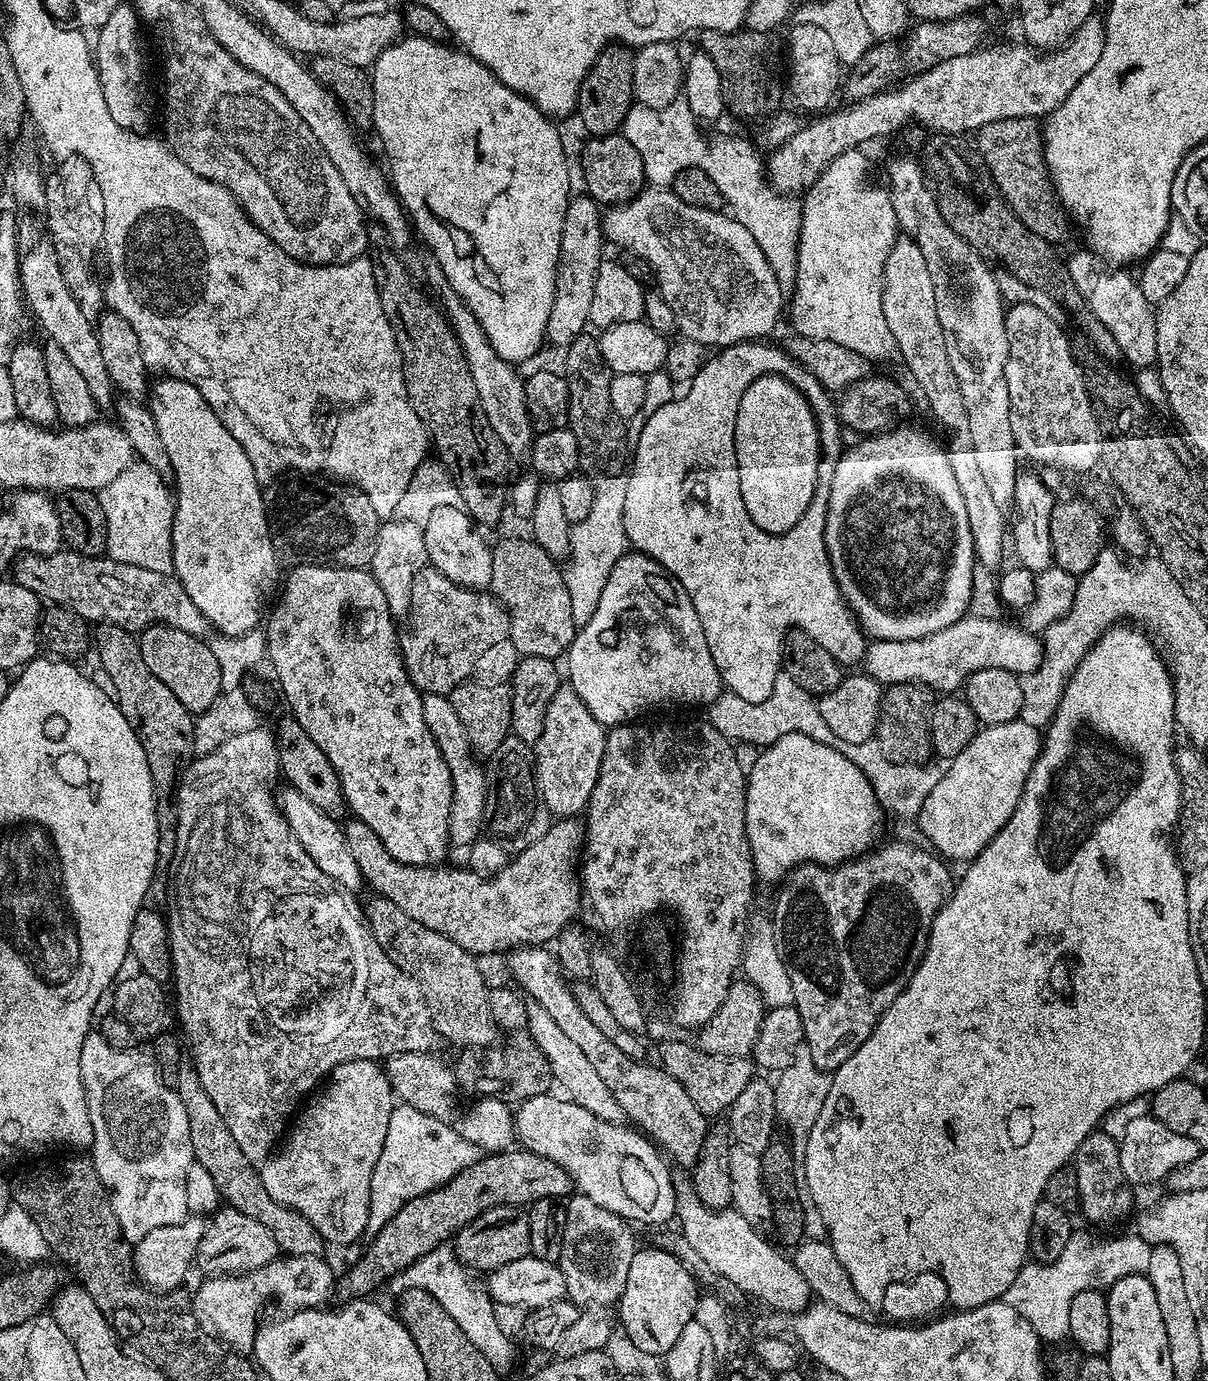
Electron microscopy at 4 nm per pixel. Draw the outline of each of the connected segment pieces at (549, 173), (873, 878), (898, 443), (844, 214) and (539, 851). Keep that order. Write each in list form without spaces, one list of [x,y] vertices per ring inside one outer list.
[[[408,34],[399,44],[391,44],[384,51],[383,64],[384,76],[378,74],[372,76],[374,94],[372,128],[380,135],[380,140],[384,143],[384,152],[388,155],[387,171],[390,173],[390,183],[401,204],[404,205],[404,211],[414,225],[419,239],[421,236],[428,243],[428,248],[432,251],[431,259],[444,271],[448,287],[460,295],[462,302],[466,302],[466,306],[474,314],[474,318],[478,318],[490,346],[494,346],[496,353],[506,363],[520,366],[523,360],[530,359],[540,347],[545,347],[546,344],[550,306],[554,306],[556,267],[560,261],[559,236],[562,234],[562,222],[566,218],[569,199],[574,192],[572,180],[568,177],[568,156],[564,153],[560,132],[552,125],[555,123],[533,100],[528,100],[522,94],[510,90],[510,86],[503,84],[485,64],[447,43]]]
[[[882,844],[873,847],[862,856],[845,860],[844,863],[835,866],[801,864],[797,868],[793,868],[779,885],[780,893],[776,896],[776,905],[772,908],[772,916],[770,914],[772,939],[775,940],[778,954],[786,966],[786,974],[790,974],[790,982],[794,982],[794,1006],[802,1018],[807,1055],[812,1057],[812,1061],[822,1071],[829,1074],[836,1071],[837,1062],[854,1054],[854,1050],[858,1050],[858,1046],[862,1046],[862,1042],[866,1042],[866,1038],[870,1038],[882,1013],[892,1005],[894,998],[898,998],[900,991],[908,985],[913,970],[919,964],[920,959],[924,957],[924,949],[928,946],[928,932],[932,929],[934,918],[940,907],[944,905],[944,901],[951,896],[954,887],[954,876],[952,880],[952,872],[947,868],[949,865],[939,855],[929,851],[927,847],[924,849],[915,848],[912,844]]]
[[[896,428],[869,435],[861,444],[852,449],[841,451],[835,461],[832,481],[826,484],[828,490],[828,513],[824,519],[824,550],[828,554],[828,565],[836,580],[836,589],[854,617],[857,625],[872,640],[917,640],[926,638],[954,622],[965,619],[972,600],[972,566],[977,563],[974,538],[971,534],[970,520],[967,518],[966,502],[950,464],[950,458],[943,447],[936,445],[928,436],[923,436],[916,428]]]
[[[854,148],[839,154],[833,161],[825,165],[820,172],[820,176],[803,193],[802,211],[800,213],[800,244],[796,248],[796,286],[790,293],[790,308],[792,304],[792,324],[796,327],[793,329],[799,335],[809,336],[812,339],[829,339],[831,342],[838,342],[839,345],[854,351],[855,354],[864,356],[867,361],[875,362],[875,360],[888,360],[891,356],[895,357],[897,355],[894,337],[890,334],[890,329],[886,326],[882,314],[882,294],[880,290],[883,282],[884,263],[898,237],[898,221],[894,214],[889,189],[884,186],[881,186],[881,188],[867,188],[864,185],[864,175],[868,172],[868,160],[862,153],[864,152],[860,148]]]
[[[355,818],[349,821],[342,831],[367,887],[394,902],[394,906],[406,910],[406,914],[422,922],[422,926],[441,932],[470,953],[547,945],[555,941],[563,928],[569,927],[571,920],[568,919],[575,914],[580,900],[582,904],[578,861],[586,832],[579,819],[557,819],[534,846],[515,853],[514,859],[500,872],[487,878],[473,874],[467,867],[444,868],[398,862],[385,850],[370,826]]]

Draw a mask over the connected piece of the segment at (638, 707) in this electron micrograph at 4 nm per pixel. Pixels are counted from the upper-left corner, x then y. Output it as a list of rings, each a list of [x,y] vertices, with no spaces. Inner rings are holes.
[[[635,550],[625,551],[624,556],[618,558],[618,562],[614,562],[614,570],[610,570],[610,578],[606,578],[606,586],[602,589],[602,598],[598,598],[598,610],[594,610],[594,618],[590,618],[590,622],[583,624],[577,631],[574,642],[568,647],[567,660],[568,676],[572,679],[569,680],[570,686],[576,691],[578,698],[582,698],[582,702],[590,710],[590,714],[594,714],[594,718],[605,726],[627,724],[633,718],[647,717],[644,715],[651,708],[658,707],[659,704],[701,704],[701,706],[707,706],[713,704],[722,691],[720,675],[714,666],[714,658],[710,658],[710,646],[706,646],[706,634],[702,634],[702,622],[698,622],[698,614],[694,610],[686,590],[680,588],[680,585],[664,571],[664,567],[657,560],[652,560],[643,552]]]

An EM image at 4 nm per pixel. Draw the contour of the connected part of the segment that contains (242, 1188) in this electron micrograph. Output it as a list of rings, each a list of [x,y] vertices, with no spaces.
[[[181,1063],[178,1082],[174,1087],[190,1122],[190,1146],[195,1163],[205,1167],[207,1173],[214,1178],[221,1201],[227,1207],[242,1210],[242,1214],[262,1222],[262,1226],[266,1226],[266,1230],[274,1234],[274,1242],[278,1242],[281,1253],[290,1256],[323,1257],[324,1248],[326,1249],[324,1237],[318,1234],[318,1230],[303,1214],[287,1208],[285,1204],[266,1194],[266,1186],[262,1186],[257,1165],[251,1164],[246,1154],[242,1154],[242,1146],[234,1142],[234,1134],[230,1134],[226,1122],[222,1122],[222,1114],[218,1114],[214,1102],[210,1102],[210,1094],[206,1094],[202,1078],[198,1078],[198,1070],[191,1063]]]

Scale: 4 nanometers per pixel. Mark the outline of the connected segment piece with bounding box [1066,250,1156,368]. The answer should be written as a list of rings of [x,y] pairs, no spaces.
[[[1091,251],[1076,252],[1067,257],[1066,265],[1078,290],[1087,297],[1088,309],[1110,330],[1114,342],[1118,342],[1120,355],[1126,361],[1144,368],[1156,364],[1156,317],[1153,305],[1142,294],[1139,283],[1127,276],[1124,270],[1100,272],[1092,280],[1092,267],[1098,264],[1097,257]]]

